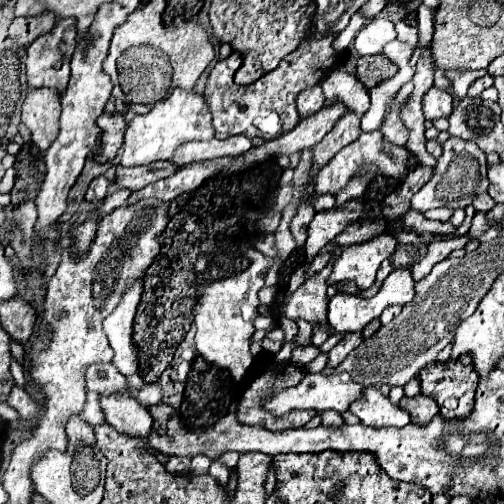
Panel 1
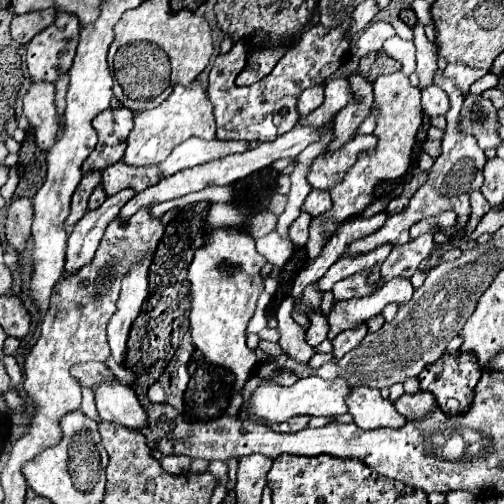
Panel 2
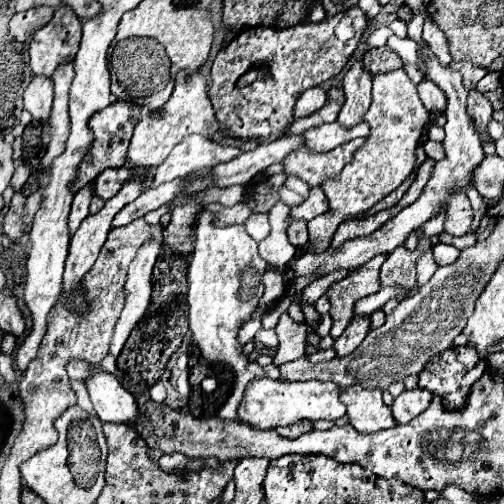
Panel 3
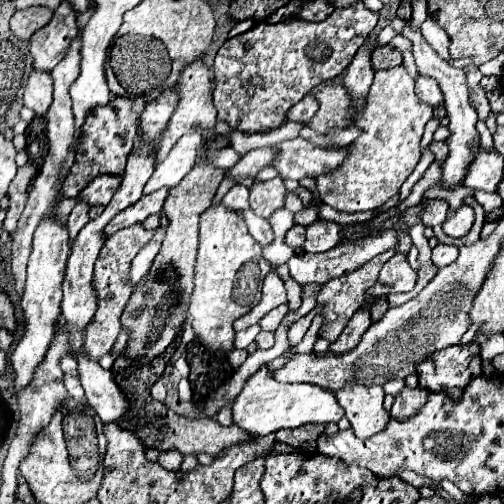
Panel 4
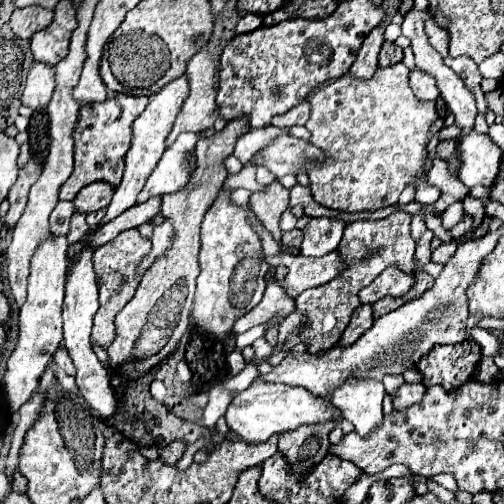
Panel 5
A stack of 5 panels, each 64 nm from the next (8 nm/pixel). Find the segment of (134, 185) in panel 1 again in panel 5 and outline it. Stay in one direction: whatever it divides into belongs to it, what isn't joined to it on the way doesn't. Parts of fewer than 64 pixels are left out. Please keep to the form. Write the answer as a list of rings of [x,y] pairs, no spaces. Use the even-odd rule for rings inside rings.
[[[104,182],[88,184],[76,194],[74,212],[90,214],[90,212],[96,212],[100,208],[106,208],[112,200],[112,194],[114,194],[114,190],[108,188],[108,184],[104,184]]]

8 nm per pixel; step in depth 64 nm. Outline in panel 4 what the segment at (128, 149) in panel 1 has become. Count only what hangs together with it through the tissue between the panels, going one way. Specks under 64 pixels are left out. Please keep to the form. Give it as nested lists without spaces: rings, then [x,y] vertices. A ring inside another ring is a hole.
[[[202,58],[194,60],[192,64],[188,64],[184,70],[182,70],[182,76],[178,80],[178,86],[180,86],[180,102],[168,122],[168,128],[162,136],[162,142],[160,142],[160,148],[156,152],[156,164],[164,160],[164,156],[168,156],[168,152],[172,150],[172,146],[176,144],[176,140],[188,132],[196,132],[196,130],[212,130],[214,124],[216,124],[216,108],[212,104],[212,90],[214,90],[214,76],[212,76],[212,70],[204,64]]]

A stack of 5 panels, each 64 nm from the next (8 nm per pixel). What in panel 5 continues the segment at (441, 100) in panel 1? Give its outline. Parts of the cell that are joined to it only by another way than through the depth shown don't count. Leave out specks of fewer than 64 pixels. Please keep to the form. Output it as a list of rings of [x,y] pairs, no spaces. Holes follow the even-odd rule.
[[[414,68],[410,72],[410,88],[412,92],[420,98],[420,100],[438,100],[438,88],[436,88],[436,82],[432,76],[428,76],[426,72]]]

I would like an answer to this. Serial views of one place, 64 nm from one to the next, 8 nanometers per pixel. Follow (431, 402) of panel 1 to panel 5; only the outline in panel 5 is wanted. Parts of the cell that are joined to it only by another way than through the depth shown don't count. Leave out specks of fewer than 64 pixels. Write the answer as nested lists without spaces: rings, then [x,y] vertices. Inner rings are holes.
[[[404,382],[390,396],[392,396],[394,408],[400,410],[400,408],[408,408],[408,406],[420,402],[422,396],[424,396],[424,392],[426,392],[426,386],[424,384],[408,384],[408,382]]]

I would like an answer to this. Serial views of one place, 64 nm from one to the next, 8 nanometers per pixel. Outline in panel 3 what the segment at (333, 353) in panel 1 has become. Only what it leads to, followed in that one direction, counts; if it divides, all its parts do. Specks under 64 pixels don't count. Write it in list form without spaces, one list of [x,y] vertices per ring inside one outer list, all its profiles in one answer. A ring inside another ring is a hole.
[[[354,316],[352,322],[342,332],[342,336],[336,338],[336,342],[334,342],[336,356],[346,356],[352,350],[356,350],[356,346],[364,340],[368,330],[370,330],[370,318],[368,316]]]

